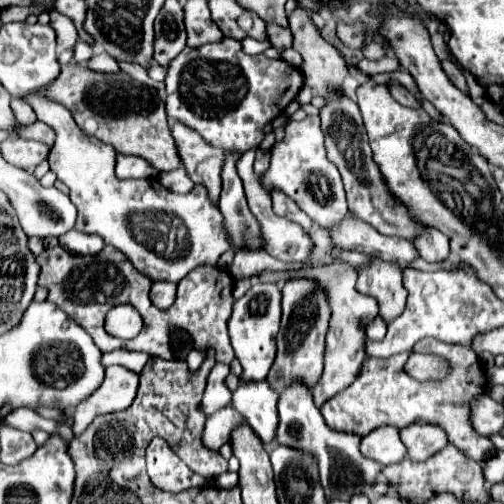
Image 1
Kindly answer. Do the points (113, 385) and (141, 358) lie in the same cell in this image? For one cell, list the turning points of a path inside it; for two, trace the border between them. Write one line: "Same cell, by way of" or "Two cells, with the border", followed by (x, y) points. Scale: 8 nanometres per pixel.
Two cells, with the border (107, 368), (110, 365), (119, 365), (122, 367), (127, 367), (128, 369), (130, 369), (130, 371), (134, 371), (134, 373), (139, 374)

